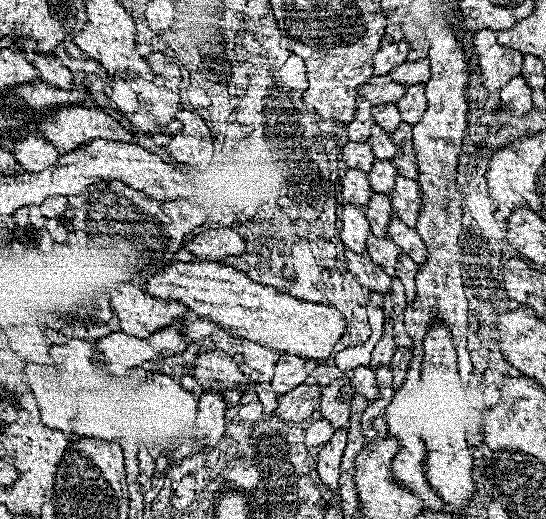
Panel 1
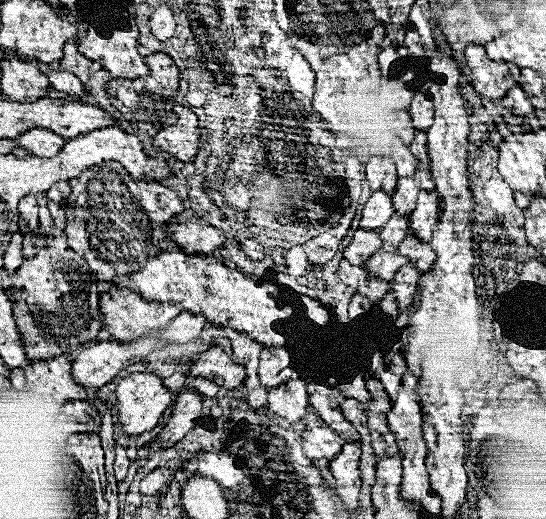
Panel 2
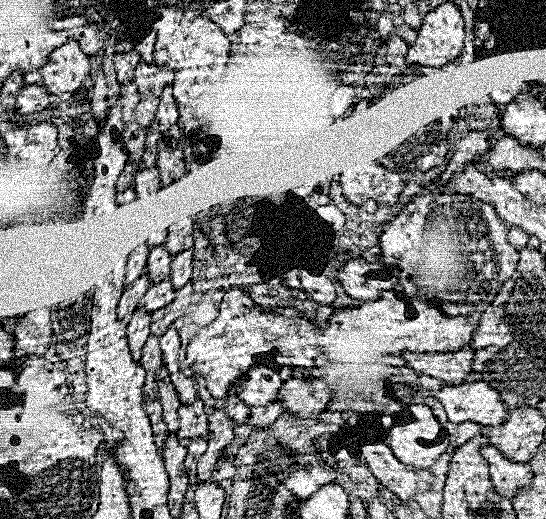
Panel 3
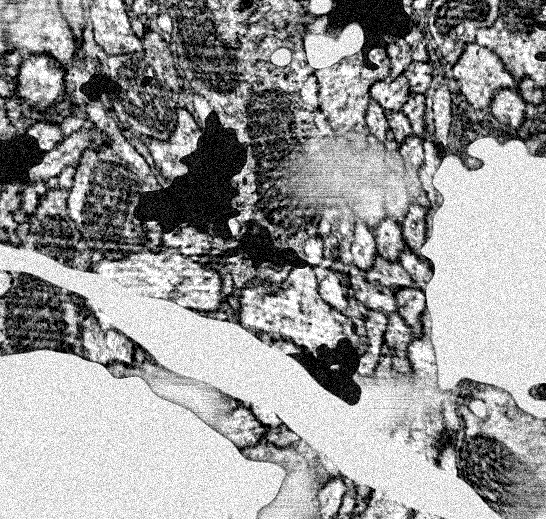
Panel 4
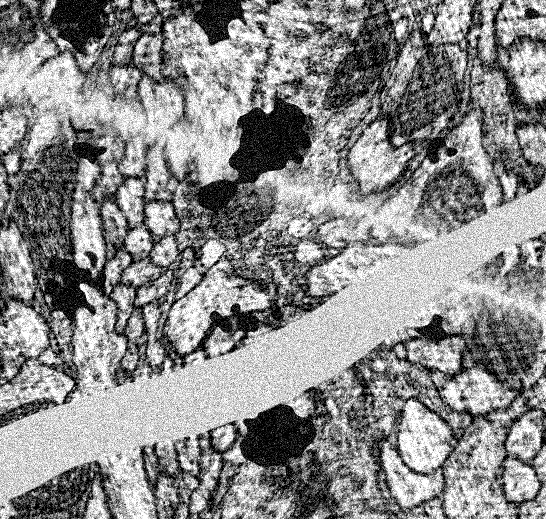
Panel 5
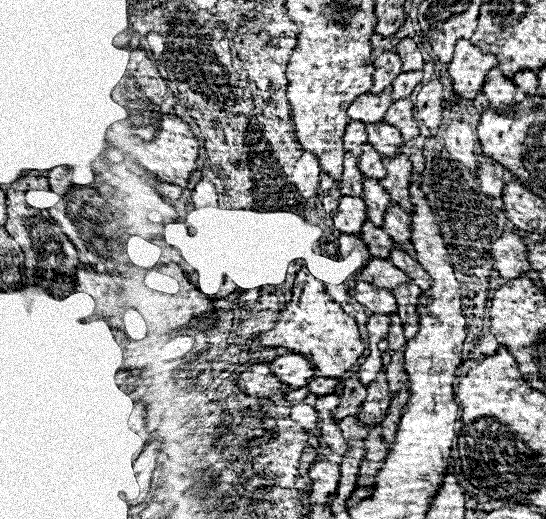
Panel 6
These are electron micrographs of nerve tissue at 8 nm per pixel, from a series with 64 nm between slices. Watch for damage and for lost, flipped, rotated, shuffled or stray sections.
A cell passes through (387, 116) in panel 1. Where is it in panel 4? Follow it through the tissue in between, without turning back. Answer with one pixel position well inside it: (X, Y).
(398, 122)

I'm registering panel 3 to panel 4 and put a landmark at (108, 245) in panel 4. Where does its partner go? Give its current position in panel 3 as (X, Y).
(470, 299)

